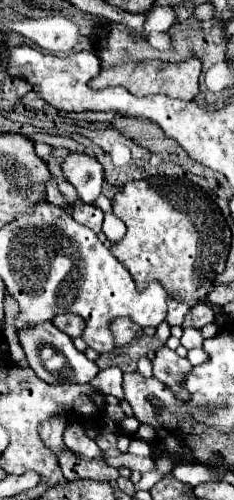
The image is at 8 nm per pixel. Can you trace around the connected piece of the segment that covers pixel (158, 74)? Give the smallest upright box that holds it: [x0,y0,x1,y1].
[89,57,201,101]

